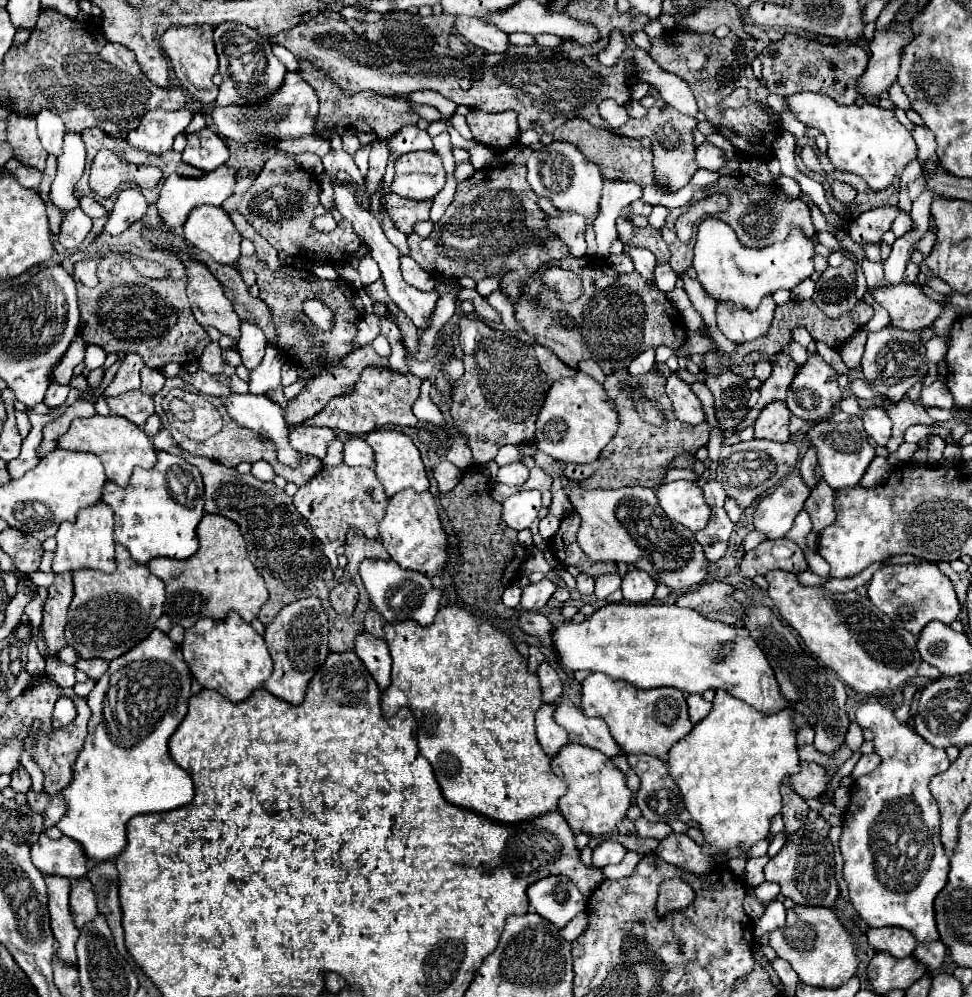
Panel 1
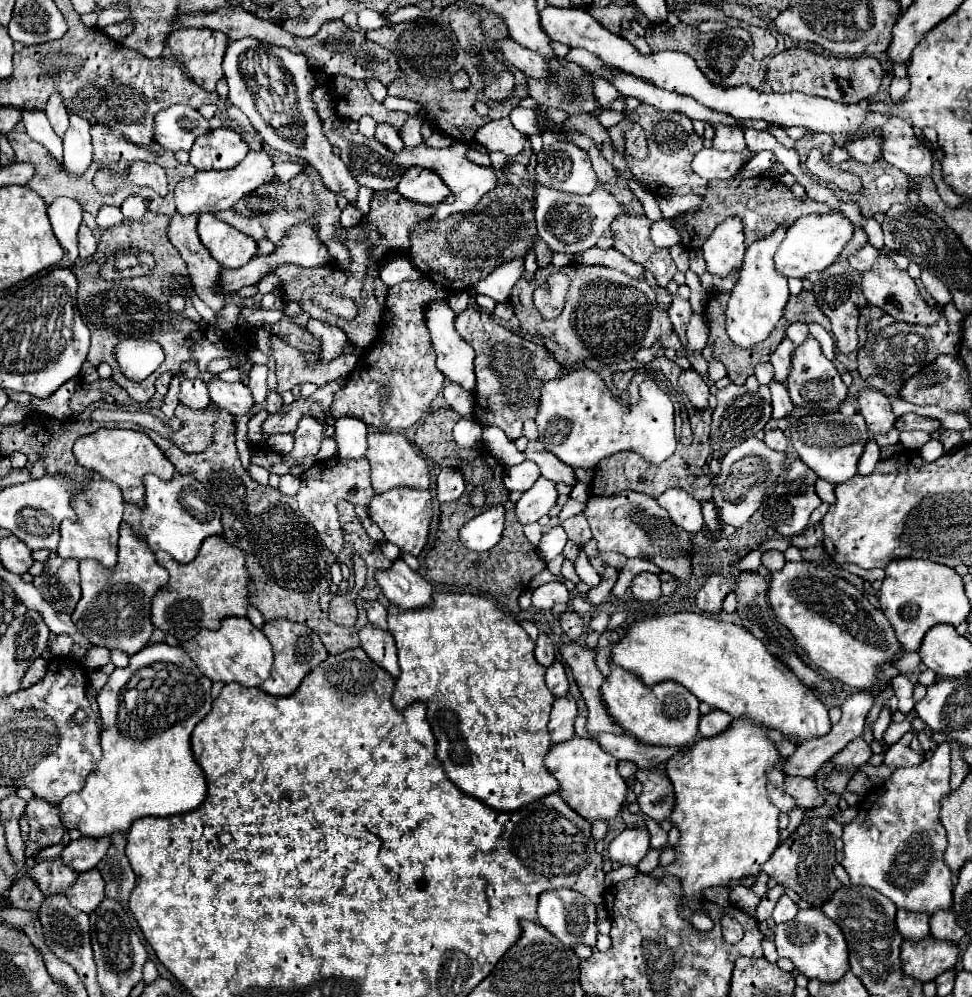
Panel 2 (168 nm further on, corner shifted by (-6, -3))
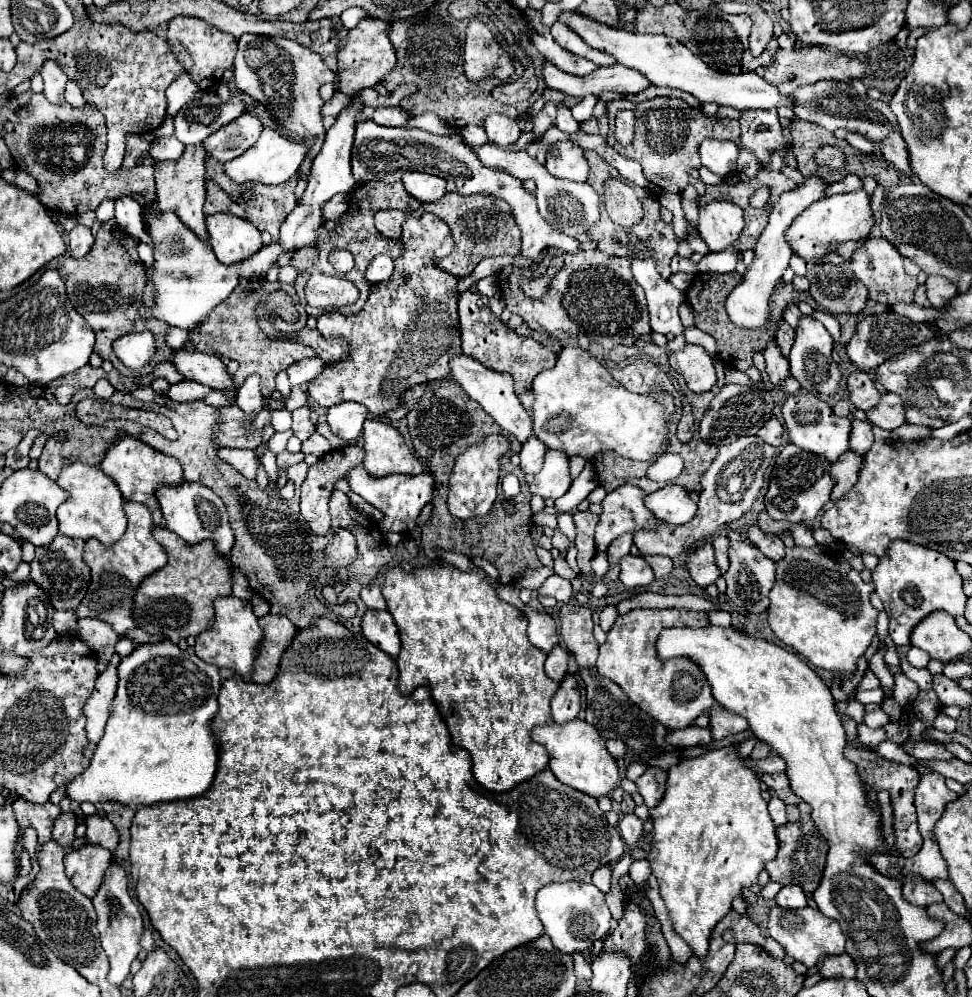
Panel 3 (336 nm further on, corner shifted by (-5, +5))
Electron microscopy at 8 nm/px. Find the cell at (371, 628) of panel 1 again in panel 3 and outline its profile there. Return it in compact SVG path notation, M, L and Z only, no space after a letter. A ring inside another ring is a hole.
M366 585L362 591L360 591L360 597L364 601L364 605L368 609L376 609L376 611L384 611L386 609L386 601L382 597L382 591L378 585Z

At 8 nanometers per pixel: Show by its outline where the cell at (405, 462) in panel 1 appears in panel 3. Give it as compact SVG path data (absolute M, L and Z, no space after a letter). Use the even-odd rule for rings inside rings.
M382 421L364 423L364 467L374 477L388 477L394 473L420 475L424 471L422 463L404 443L404 437L390 425Z

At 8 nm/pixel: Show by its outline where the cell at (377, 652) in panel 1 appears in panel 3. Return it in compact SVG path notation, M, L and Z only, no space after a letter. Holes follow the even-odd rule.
M368 609L362 617L362 635L372 645L376 645L384 653L388 653L390 657L394 657L394 659L398 657L400 637L398 637L396 623L388 611L370 611Z

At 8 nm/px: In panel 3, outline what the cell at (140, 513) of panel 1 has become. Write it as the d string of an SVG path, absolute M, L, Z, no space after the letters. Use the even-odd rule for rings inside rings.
M184 481L182 485L160 485L154 495L160 503L166 529L170 529L178 537L182 537L188 545L196 545L204 539L210 539L210 541L214 541L216 549L222 555L230 553L230 549L234 545L234 533L228 523L226 507L224 507L222 499L212 489L206 489L200 483Z

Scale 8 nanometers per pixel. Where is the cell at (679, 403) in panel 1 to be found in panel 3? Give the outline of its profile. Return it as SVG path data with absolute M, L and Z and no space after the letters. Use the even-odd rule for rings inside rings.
M686 345L684 351L672 353L670 365L684 377L688 389L694 393L706 393L716 383L712 357L700 345Z

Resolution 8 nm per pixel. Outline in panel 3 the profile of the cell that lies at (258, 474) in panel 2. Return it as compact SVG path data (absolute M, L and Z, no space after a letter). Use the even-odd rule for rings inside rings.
M220 449L218 457L226 463L230 463L236 471L240 471L244 477L248 479L256 479L256 471L258 471L258 457L256 451L250 449Z

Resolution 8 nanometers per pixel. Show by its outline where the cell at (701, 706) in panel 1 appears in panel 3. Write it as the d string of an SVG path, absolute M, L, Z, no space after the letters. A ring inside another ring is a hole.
M714 705L710 709L710 725L708 729L712 731L714 739L724 739L728 735L736 735L740 731L748 729L748 721L740 715L734 715L726 709L722 709L720 705Z

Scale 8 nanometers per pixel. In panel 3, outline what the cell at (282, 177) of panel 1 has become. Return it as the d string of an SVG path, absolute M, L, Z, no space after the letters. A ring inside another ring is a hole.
M210 157L206 159L206 171L208 171L210 179L214 179L214 183L218 183L232 197L232 201L236 201L238 205L242 205L242 209L246 211L248 219L252 221L252 225L258 231L268 231L272 235L273 241L279 241L280 223L296 207L296 181L298 181L298 177L292 177L290 181L286 181L282 185L276 185L276 187L262 185L262 183L252 183L252 181L242 183L242 185L236 185L234 181L230 181L222 173L222 163L218 163L218 161L210 159Z

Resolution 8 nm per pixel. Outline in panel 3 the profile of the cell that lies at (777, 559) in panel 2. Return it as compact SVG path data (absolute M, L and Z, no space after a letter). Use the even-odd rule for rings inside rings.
M750 527L746 531L746 535L750 537L750 541L772 561L780 561L784 557L784 543L778 535L768 535L764 531L760 531L758 527Z

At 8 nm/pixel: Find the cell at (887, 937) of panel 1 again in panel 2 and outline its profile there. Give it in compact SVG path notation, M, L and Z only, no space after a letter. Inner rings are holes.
M897 911L897 929L903 933L905 939L919 941L929 935L929 915L927 913L915 913L915 911Z

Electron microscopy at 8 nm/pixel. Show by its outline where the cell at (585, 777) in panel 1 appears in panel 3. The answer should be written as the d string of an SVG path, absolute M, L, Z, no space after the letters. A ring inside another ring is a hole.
M574 719L570 723L546 723L532 731L532 739L546 747L550 755L550 771L556 775L558 781L564 785L570 785L572 789L580 789L580 793L586 793L594 799L600 799L604 795L610 795L614 787L618 785L618 767L612 755L606 751L606 741L600 737L600 733L588 725L586 721Z

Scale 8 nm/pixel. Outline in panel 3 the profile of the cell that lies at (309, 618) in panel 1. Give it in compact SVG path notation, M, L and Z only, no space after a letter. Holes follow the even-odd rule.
M272 613L260 619L260 627L264 631L264 641L262 641L260 657L254 665L252 681L270 683L278 673L282 653L286 653L286 649L294 641L296 627L290 623L286 615L272 615Z

